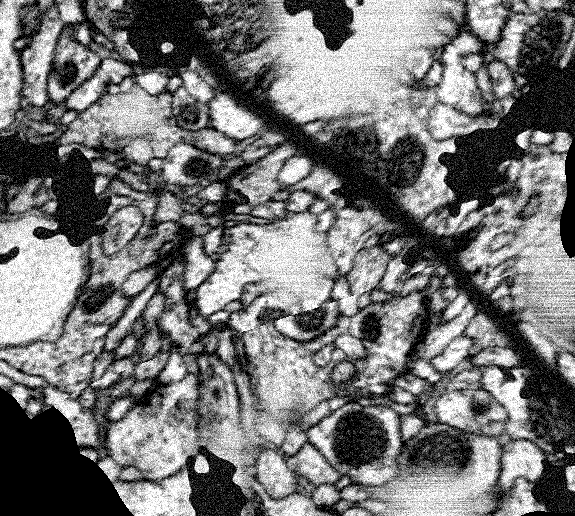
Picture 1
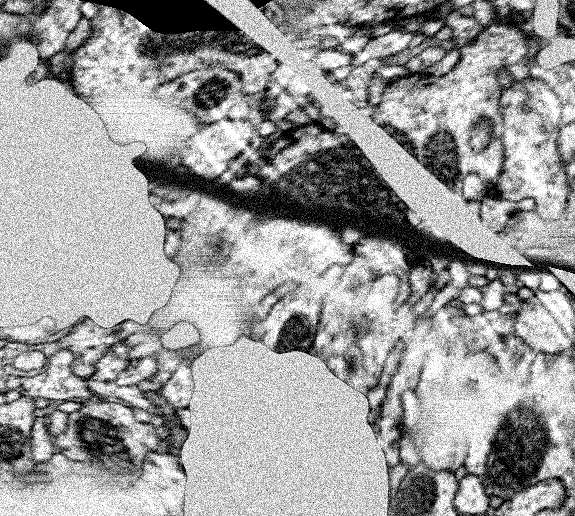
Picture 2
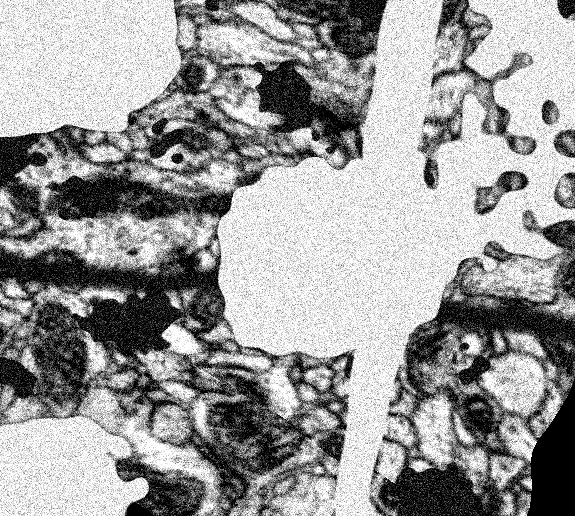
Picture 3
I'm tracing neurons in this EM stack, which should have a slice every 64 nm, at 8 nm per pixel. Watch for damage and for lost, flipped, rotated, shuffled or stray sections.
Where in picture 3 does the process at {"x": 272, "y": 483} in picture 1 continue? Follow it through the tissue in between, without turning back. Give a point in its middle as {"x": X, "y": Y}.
{"x": 172, "y": 423}

